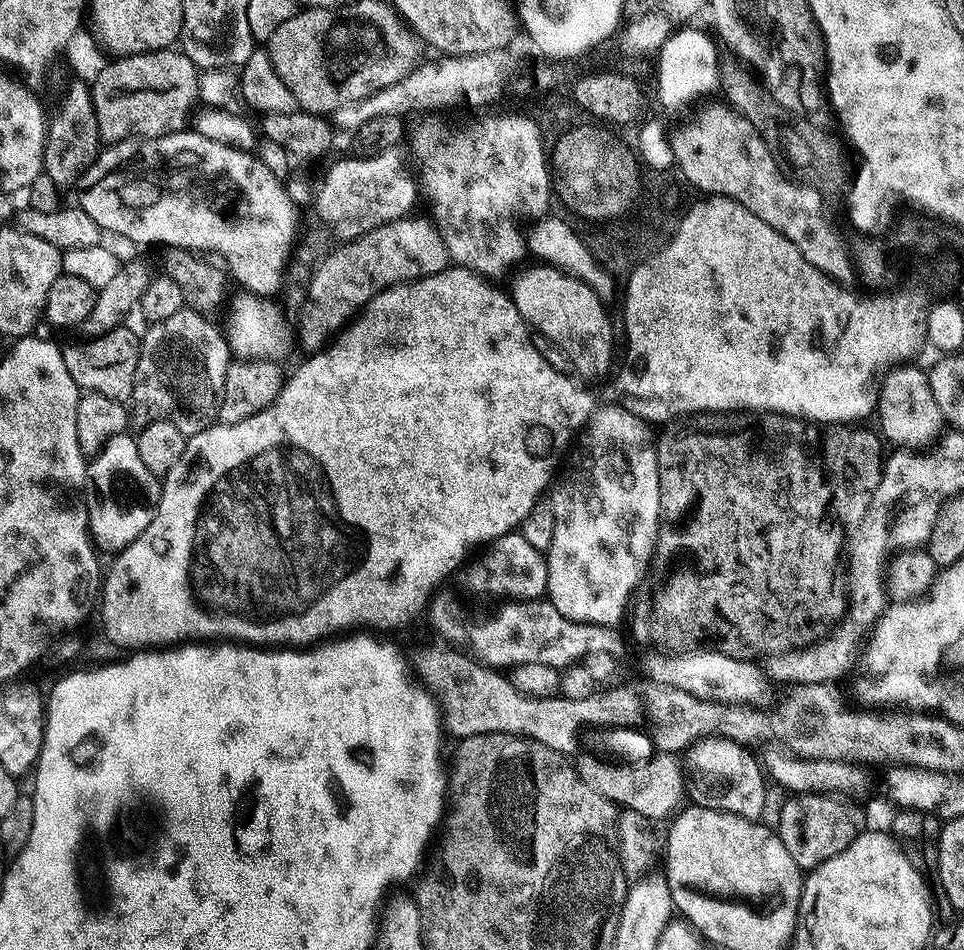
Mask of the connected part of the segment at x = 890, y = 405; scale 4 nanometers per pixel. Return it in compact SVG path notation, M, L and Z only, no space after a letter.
M900 366L890 372L886 384L892 388L881 387L878 403L879 431L887 443L889 440L890 443L897 444L897 449L924 450L929 447L927 444L935 445L941 439L940 427L945 427L946 421L940 413L938 402L934 402L934 394L930 394L927 371L919 372L910 367L912 366Z

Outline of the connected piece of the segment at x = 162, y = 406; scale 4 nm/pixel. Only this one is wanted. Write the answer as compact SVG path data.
M182 307L166 322L151 325L140 341L138 370L134 370L134 390L130 401L130 424L139 430L154 422L174 422L186 437L217 423L226 386L230 351L225 333L208 321L209 317L190 307Z

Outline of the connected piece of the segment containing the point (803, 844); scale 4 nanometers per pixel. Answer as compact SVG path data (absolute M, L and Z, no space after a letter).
M796 794L784 804L780 812L780 841L790 850L790 858L802 870L811 870L834 858L837 852L846 850L850 842L858 835L858 827L852 821L848 808L839 804L828 794Z

